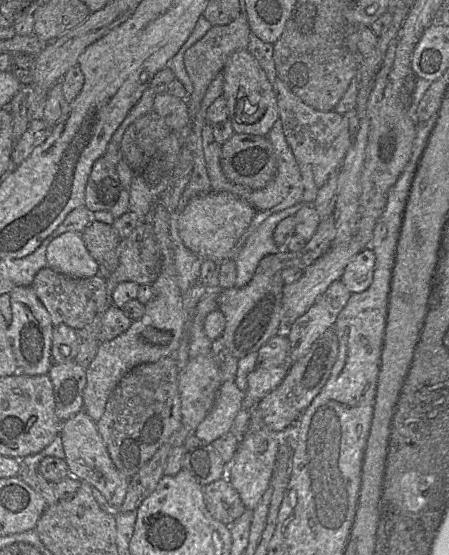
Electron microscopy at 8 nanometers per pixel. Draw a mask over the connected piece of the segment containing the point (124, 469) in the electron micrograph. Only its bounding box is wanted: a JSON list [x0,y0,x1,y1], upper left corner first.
[97,356,182,477]

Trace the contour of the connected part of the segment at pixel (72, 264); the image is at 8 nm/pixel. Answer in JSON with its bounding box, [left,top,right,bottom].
[47,232,99,278]

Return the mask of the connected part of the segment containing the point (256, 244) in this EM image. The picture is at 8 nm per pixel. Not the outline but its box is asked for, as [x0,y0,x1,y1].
[233,206,300,288]

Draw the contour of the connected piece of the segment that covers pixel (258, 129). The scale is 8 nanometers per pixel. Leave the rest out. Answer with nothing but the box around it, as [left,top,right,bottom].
[223,50,279,135]

